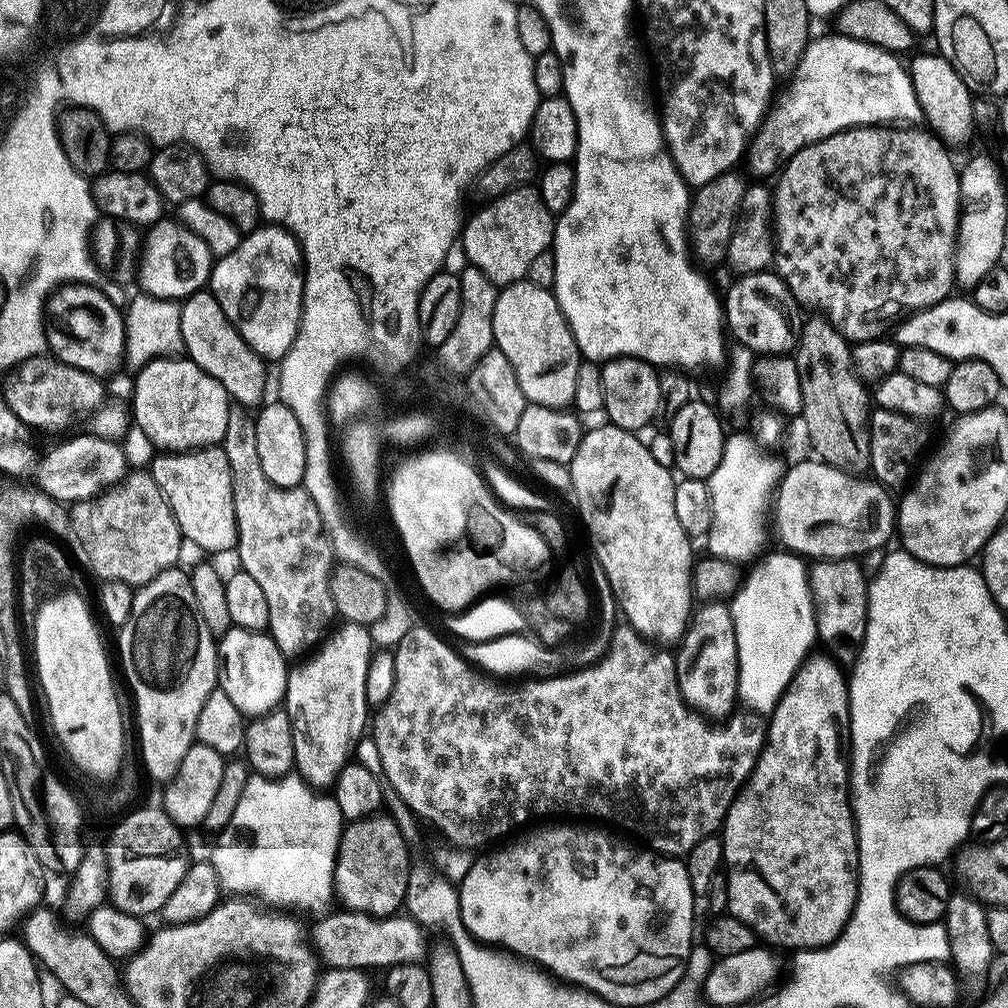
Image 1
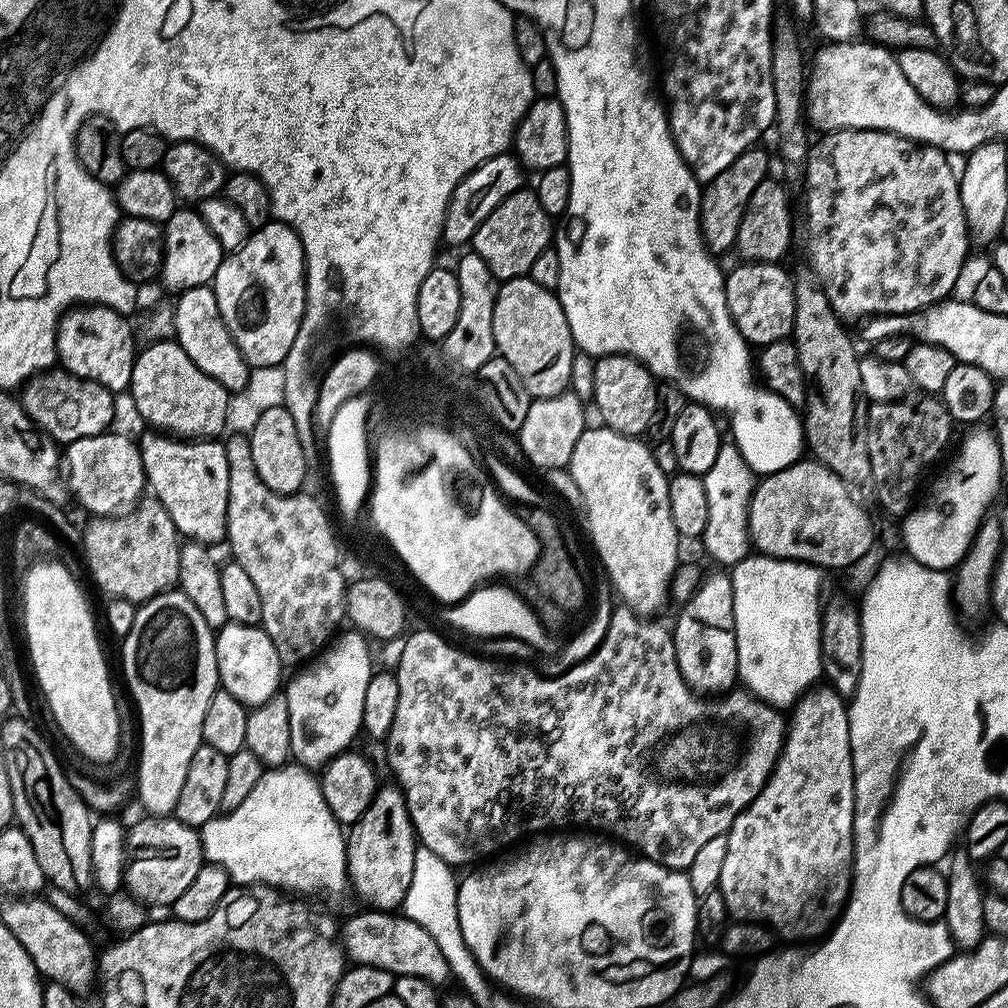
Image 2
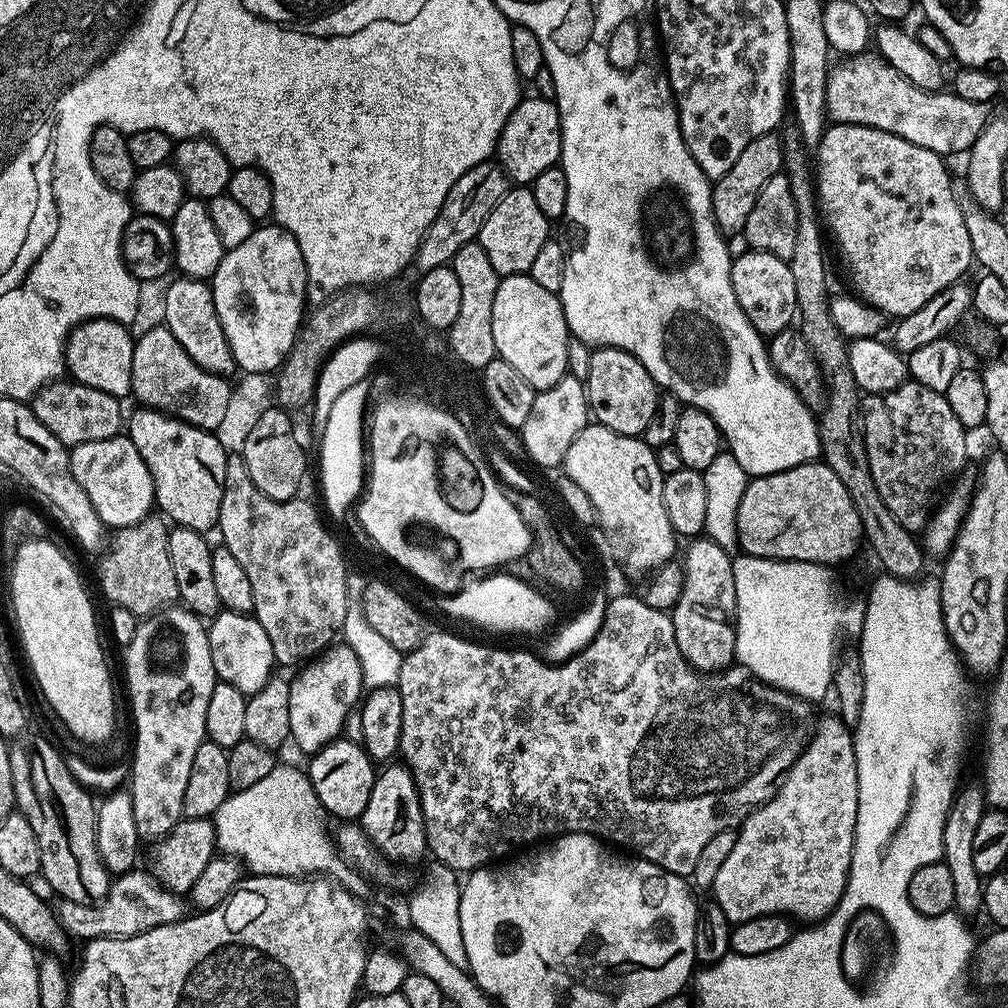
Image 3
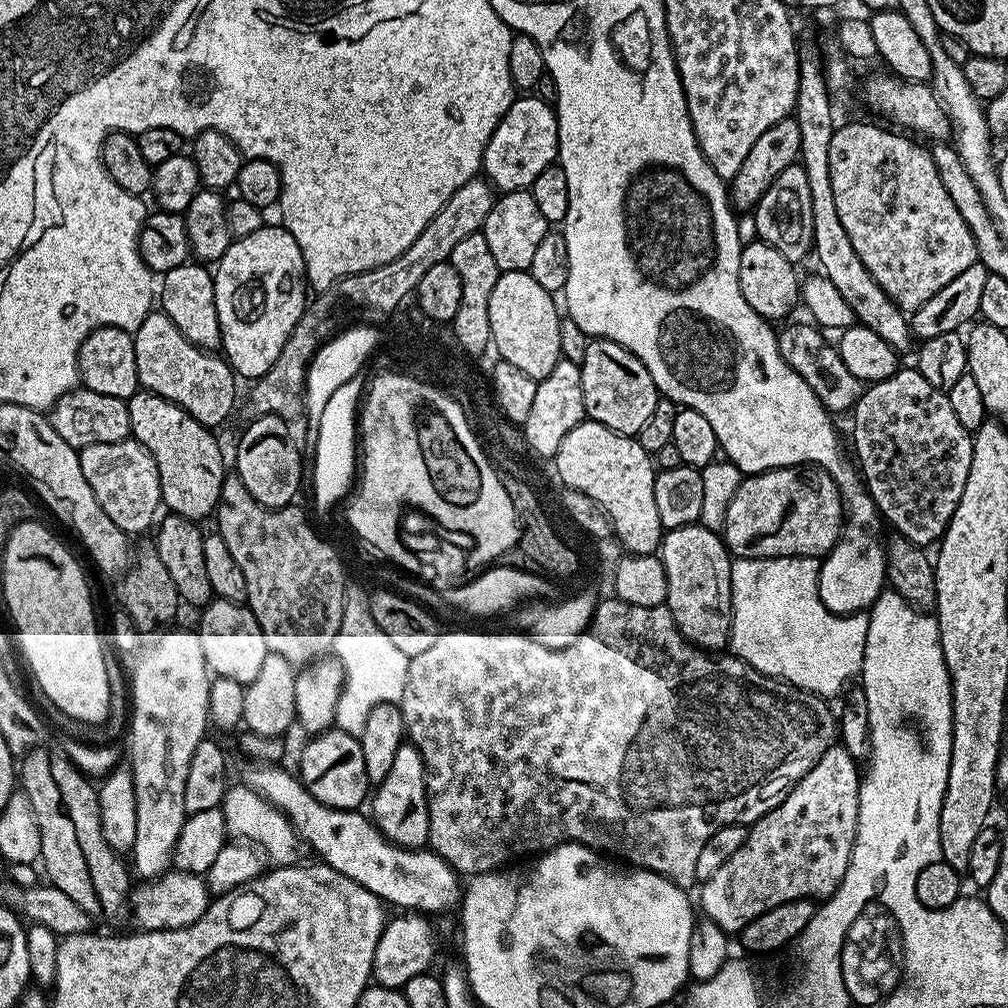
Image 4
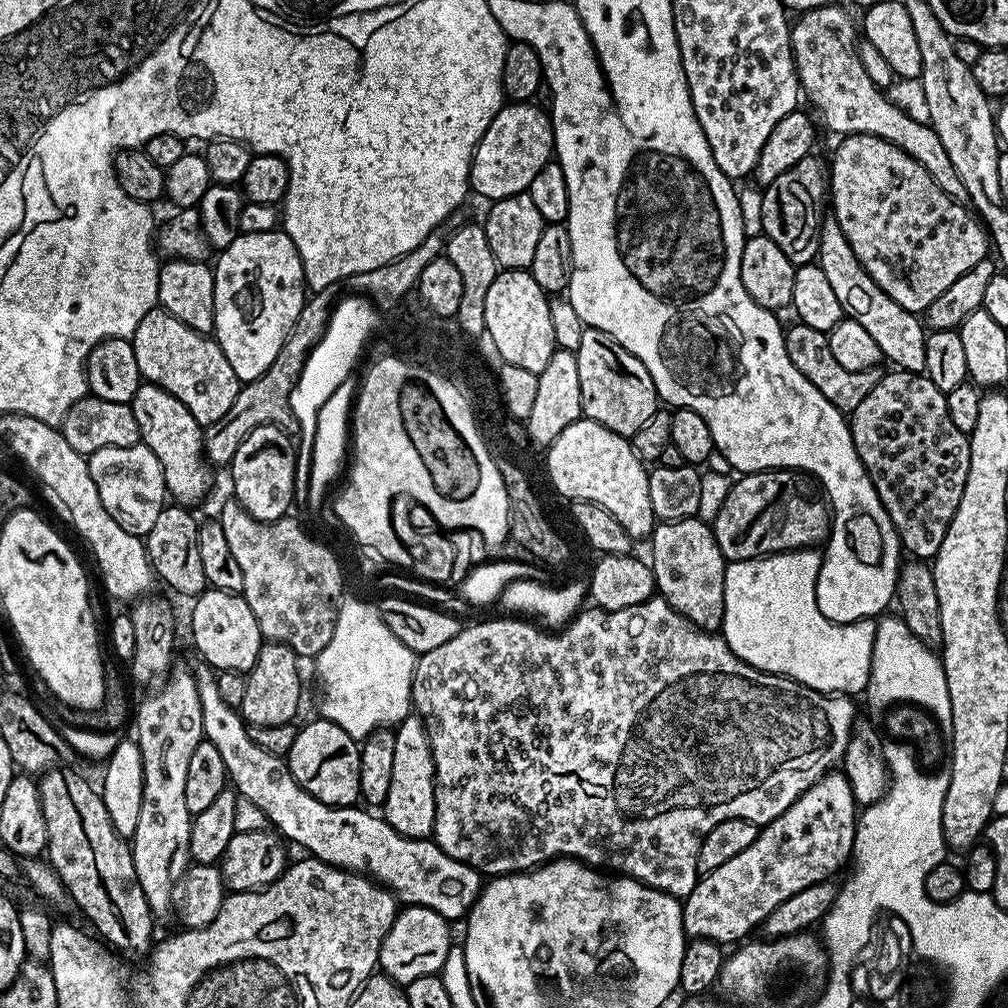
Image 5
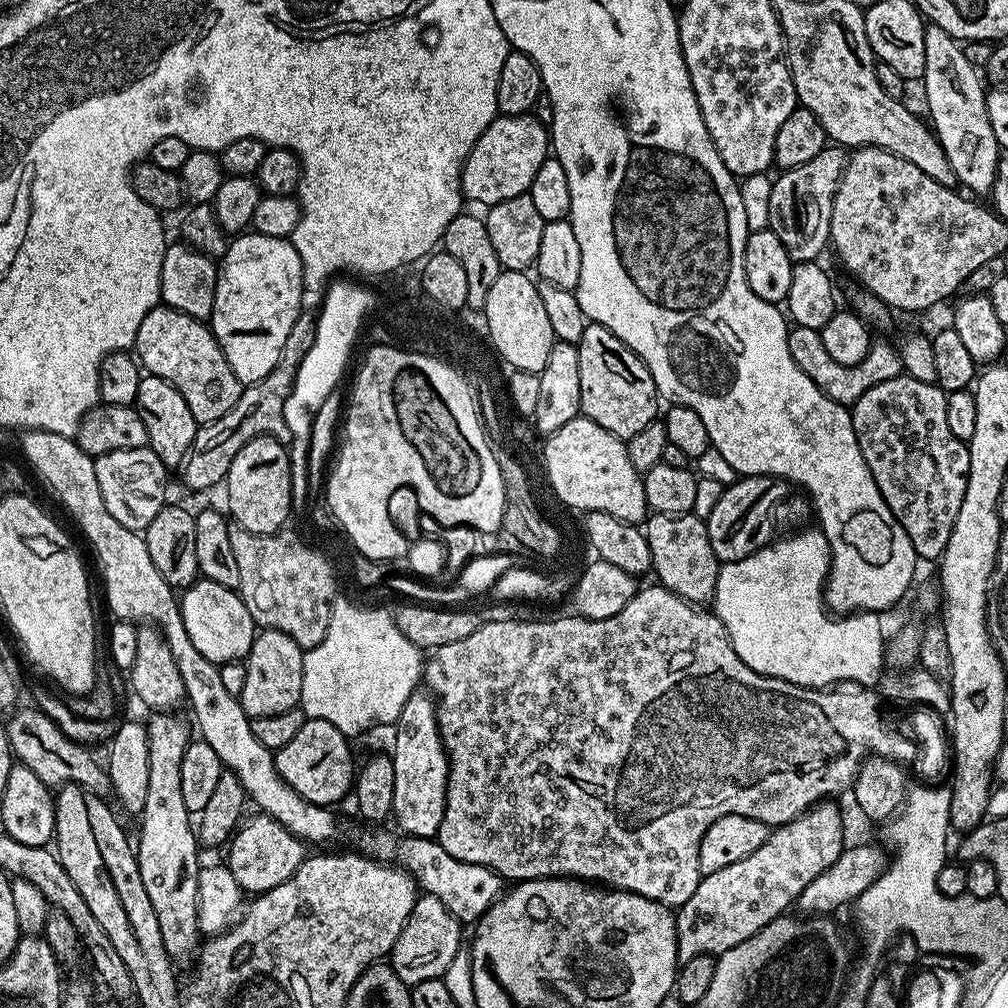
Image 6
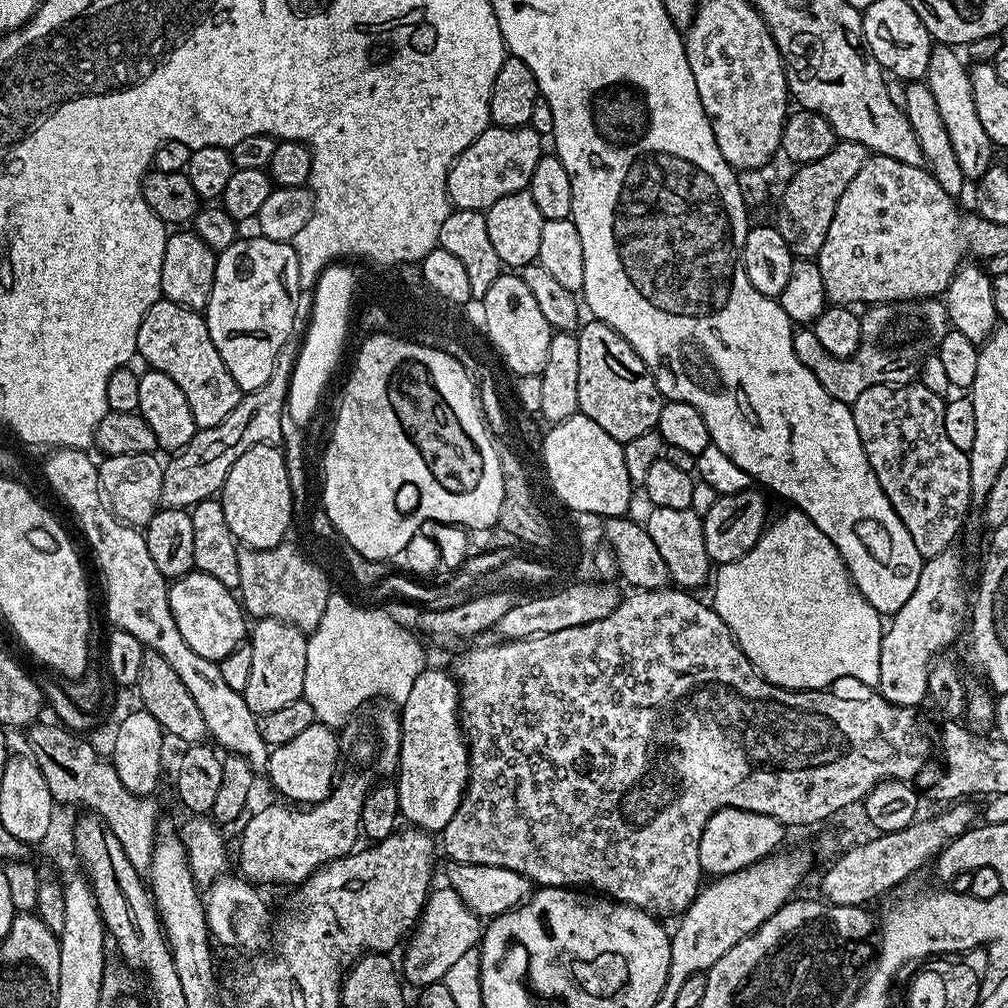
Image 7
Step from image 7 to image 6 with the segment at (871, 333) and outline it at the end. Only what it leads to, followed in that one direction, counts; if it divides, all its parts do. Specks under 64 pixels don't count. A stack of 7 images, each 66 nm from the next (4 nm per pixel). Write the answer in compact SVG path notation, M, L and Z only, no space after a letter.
M793 327L788 334L788 345L790 346L790 358L794 358L798 370L802 370L802 374L806 374L806 378L810 378L810 382L814 382L814 386L822 390L822 394L826 394L834 402L845 406L856 404L858 398L866 394L866 390L901 375L902 372L899 351L880 339L870 346L866 358L862 358L862 362L854 366L842 366L834 362L834 358L826 354L826 346L822 346L822 338L815 328Z

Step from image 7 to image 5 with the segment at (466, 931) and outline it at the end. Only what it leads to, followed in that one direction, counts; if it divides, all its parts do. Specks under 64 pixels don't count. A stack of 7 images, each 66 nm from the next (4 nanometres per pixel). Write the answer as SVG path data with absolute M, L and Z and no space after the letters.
M404 906L399 909L382 942L379 971L389 976L395 984L406 986L414 978L435 976L446 962L446 954L454 947L449 921L426 906Z

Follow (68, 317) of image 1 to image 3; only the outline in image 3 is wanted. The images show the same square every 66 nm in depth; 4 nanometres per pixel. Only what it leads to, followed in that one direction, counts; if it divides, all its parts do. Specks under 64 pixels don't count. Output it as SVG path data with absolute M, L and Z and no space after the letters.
M87 320L72 329L64 346L64 363L71 379L117 398L127 397L132 390L134 362L134 336L128 331L117 320Z

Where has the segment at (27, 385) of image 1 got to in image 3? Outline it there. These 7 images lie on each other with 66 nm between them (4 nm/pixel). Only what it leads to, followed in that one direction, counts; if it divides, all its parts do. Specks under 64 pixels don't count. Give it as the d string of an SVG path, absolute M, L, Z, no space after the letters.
M71 378L52 381L40 389L30 401L33 414L55 438L67 446L109 440L112 436L121 435L126 412L120 409L120 404L121 401L106 394L106 390L94 390L94 386L79 384L77 380Z

